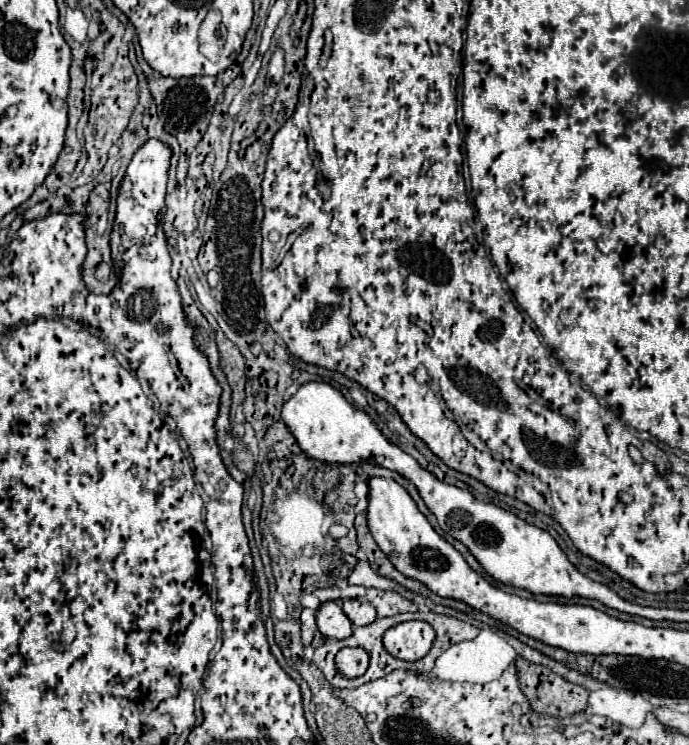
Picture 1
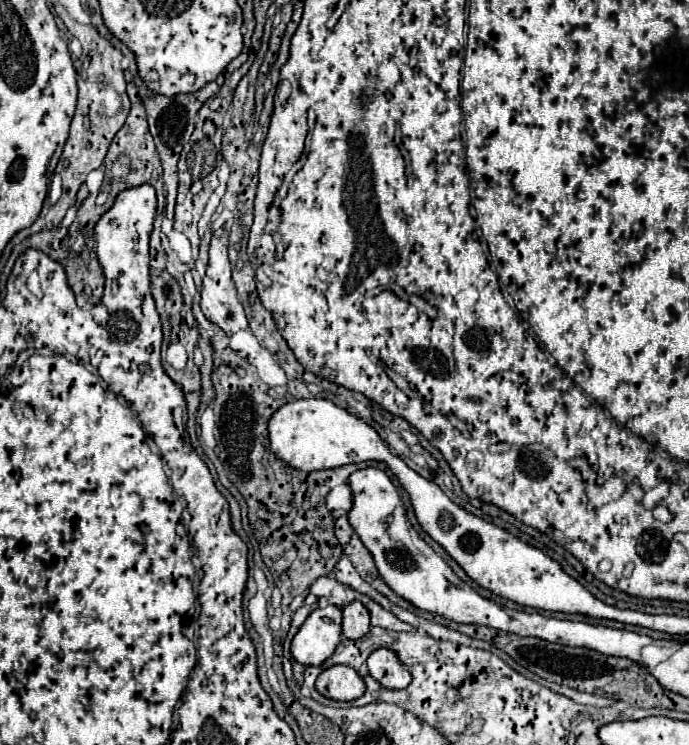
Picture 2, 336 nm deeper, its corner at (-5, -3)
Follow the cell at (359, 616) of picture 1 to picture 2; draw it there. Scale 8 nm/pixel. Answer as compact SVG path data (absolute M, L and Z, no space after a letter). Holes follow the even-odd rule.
M355 600L343 608L341 630L343 630L345 638L359 640L369 632L369 628L371 628L369 626L369 612L359 600Z

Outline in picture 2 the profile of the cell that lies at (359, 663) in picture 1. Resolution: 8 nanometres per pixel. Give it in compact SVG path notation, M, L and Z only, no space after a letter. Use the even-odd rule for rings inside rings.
M331 666L323 670L315 682L319 694L331 700L349 702L365 692L363 678L349 666Z

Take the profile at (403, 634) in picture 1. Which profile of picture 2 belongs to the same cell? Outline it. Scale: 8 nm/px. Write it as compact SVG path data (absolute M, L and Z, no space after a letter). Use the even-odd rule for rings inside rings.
M387 648L375 650L367 658L367 668L369 668L369 676L373 676L383 688L403 690L411 684L411 674L399 662L399 658Z

